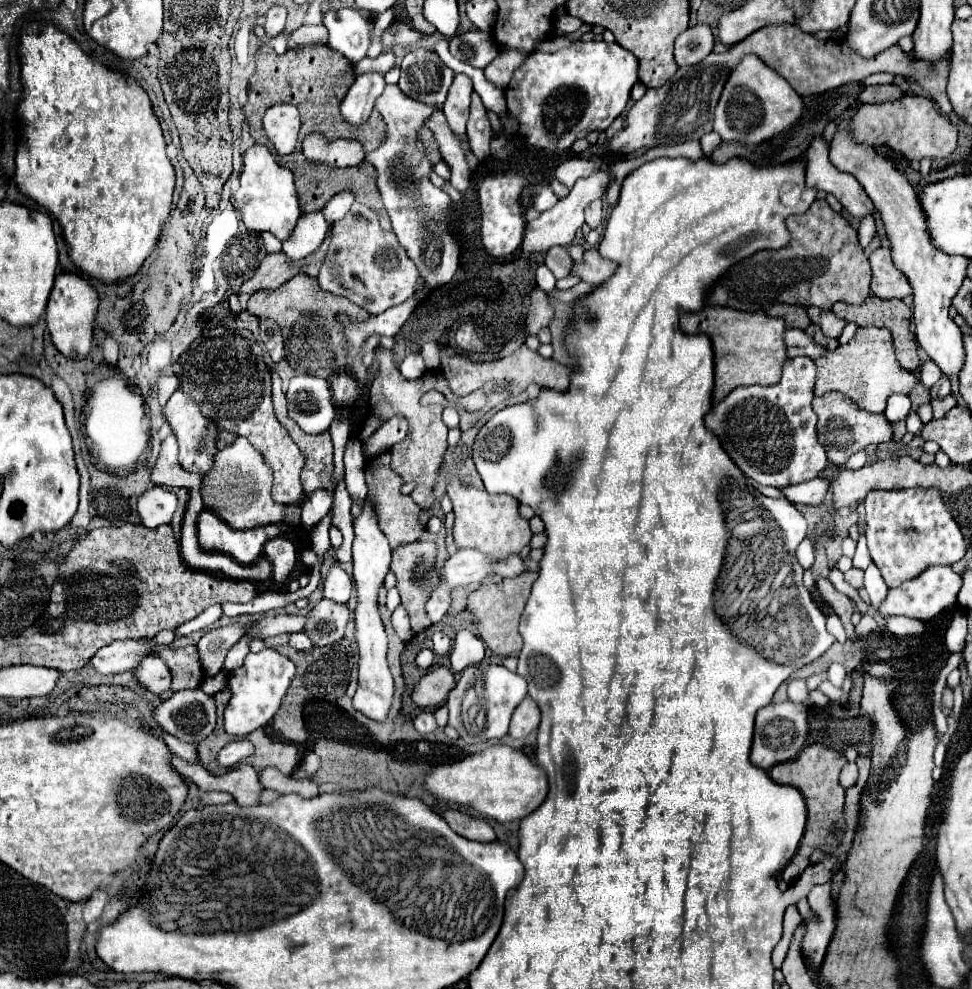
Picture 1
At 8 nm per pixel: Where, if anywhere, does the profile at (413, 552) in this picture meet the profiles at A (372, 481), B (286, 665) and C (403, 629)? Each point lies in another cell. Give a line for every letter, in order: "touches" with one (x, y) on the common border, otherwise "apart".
A: touches (406, 544)
B: apart
C: touches (407, 615)

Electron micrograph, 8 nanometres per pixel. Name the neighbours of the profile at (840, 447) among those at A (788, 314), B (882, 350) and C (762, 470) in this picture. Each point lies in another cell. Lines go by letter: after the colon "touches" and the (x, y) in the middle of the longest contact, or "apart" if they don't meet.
A: apart
B: touches (851, 400)
C: touches (817, 433)

